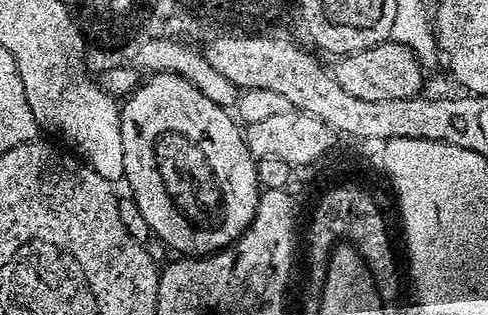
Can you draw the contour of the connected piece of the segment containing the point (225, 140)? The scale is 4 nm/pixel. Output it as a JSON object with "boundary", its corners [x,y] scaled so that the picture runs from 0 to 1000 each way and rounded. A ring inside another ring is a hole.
{"boundary":[[[324,229],[309,238],[305,257],[283,263],[281,276],[254,308],[246,333],[248,349],[248,422],[252,425],[252,540],[254,581],[264,581],[262,606],[268,613],[275,641],[285,654],[285,670],[293,676],[293,692],[301,692],[301,717],[307,740],[324,749],[346,787],[357,787],[363,806],[379,819],[402,819],[406,813],[426,813],[441,800],[467,790],[484,778],[486,759],[510,727],[510,708],[518,698],[518,683],[527,663],[527,629],[531,619],[531,587],[527,581],[527,511],[510,486],[510,470],[502,460],[502,438],[496,410],[486,410],[488,384],[467,368],[471,362],[459,340],[453,340],[432,311],[402,279],[393,257],[363,238],[357,229]]]}

